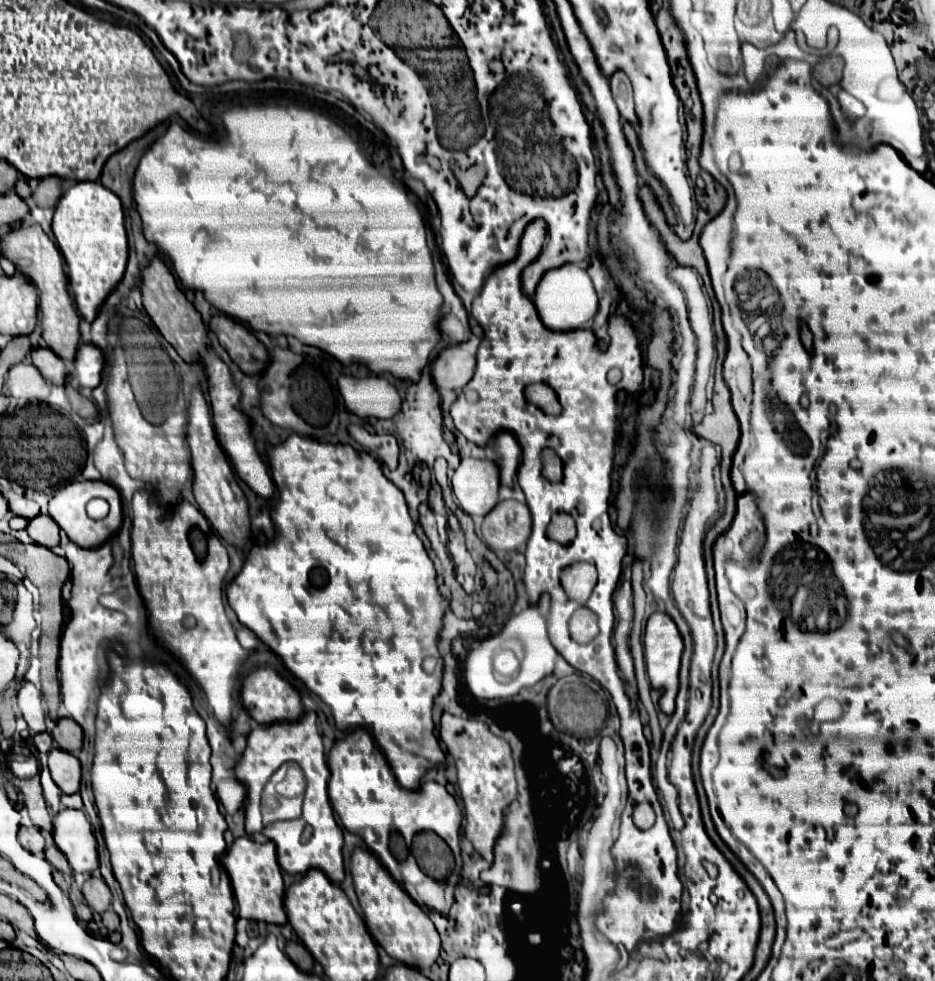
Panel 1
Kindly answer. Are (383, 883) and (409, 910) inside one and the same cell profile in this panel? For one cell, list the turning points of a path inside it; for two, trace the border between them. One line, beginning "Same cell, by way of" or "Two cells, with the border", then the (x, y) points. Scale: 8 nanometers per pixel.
Same cell, by way of (409, 908)

